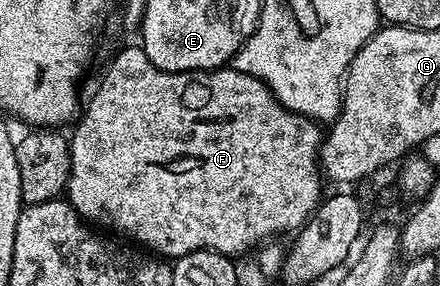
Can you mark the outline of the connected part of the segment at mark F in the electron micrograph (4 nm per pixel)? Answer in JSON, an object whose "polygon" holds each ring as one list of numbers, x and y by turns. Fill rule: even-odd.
{"polygon":[[142,46,123,47,112,57,111,64,103,75,103,84,92,93,88,103,86,100,74,127,75,132,70,132,69,135,71,172,65,192,65,198,72,209,88,224,98,225,100,228,108,227,109,230,132,239,135,242,132,244,171,261,188,255,190,251,216,251,228,257,236,257,235,255,249,250,250,247,258,248,279,237,275,235,283,235,286,231,298,232,314,215,315,208,325,195,325,179,321,174,321,148,325,135,320,124,314,119,306,119,304,115,285,109,285,105,277,101,275,94,260,79,249,73,234,69,162,71,157,69,157,65,153,65,153,61,149,61]]}

